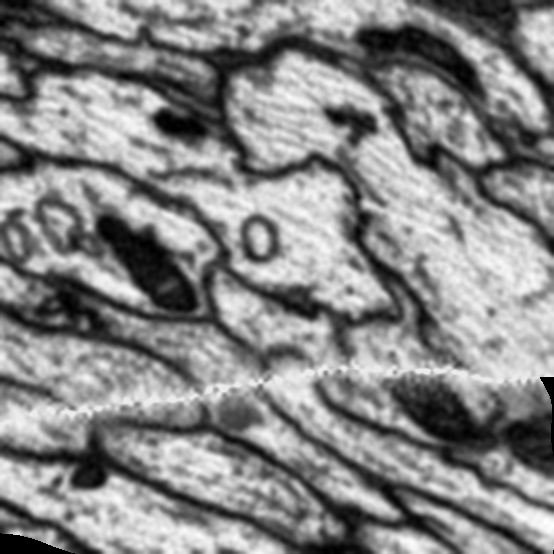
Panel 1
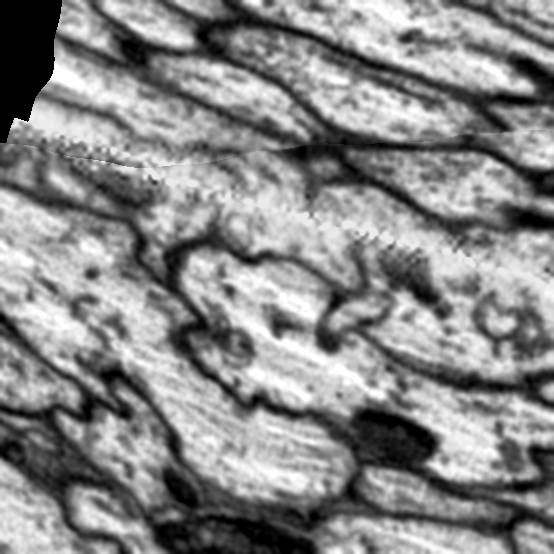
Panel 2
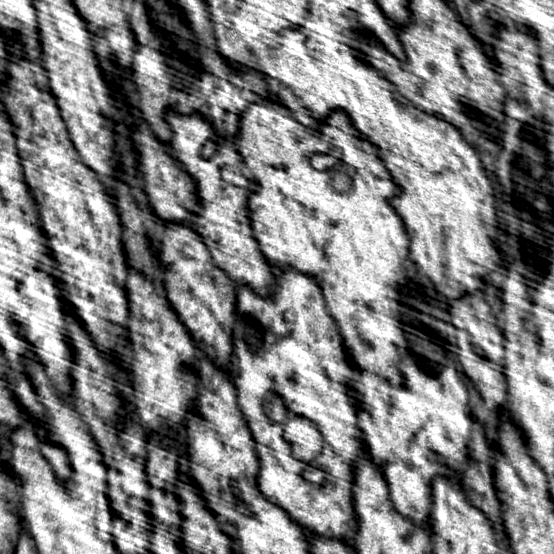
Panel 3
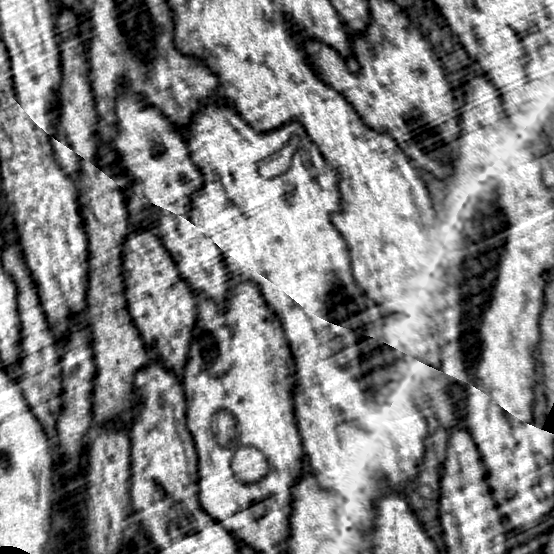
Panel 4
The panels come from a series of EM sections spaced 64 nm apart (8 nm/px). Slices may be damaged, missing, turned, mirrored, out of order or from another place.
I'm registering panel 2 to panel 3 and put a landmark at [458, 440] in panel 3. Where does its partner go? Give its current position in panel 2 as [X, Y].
[492, 473]

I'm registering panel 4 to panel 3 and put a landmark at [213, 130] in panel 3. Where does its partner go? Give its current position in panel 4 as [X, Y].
[165, 131]

